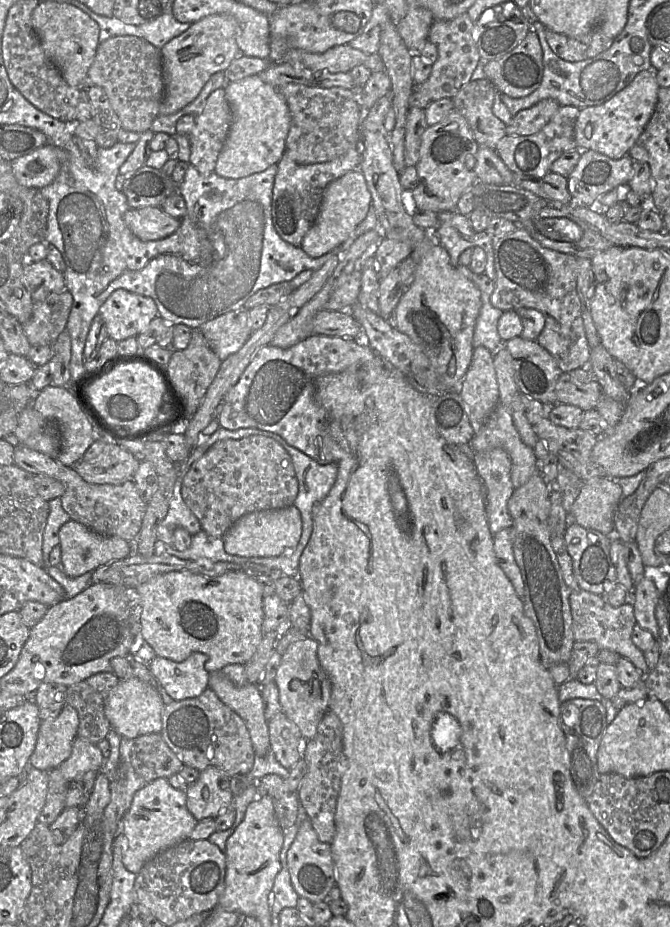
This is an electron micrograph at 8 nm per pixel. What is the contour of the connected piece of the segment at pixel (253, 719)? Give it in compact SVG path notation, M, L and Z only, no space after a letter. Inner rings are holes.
M222 671L211 672L208 688L244 721L257 756L270 752L268 722L264 716L261 686L247 683L235 685Z

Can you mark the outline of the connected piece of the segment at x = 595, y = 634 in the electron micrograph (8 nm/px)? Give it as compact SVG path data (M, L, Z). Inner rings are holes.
M552 536L551 544L557 556L564 582L569 589L574 640L577 642L594 642L600 650L609 650L618 653L621 657L632 662L642 675L645 676L649 672L649 669L645 662L644 653L631 640L633 628L637 625L633 604L627 602L620 607L613 607L605 601L603 595L597 595L583 590L575 579L573 561L566 549L563 537Z

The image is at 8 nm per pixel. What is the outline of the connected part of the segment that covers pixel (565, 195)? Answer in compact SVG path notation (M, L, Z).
M549 172L542 178L514 174L513 185L526 189L550 203L569 204L572 200L567 178L557 173Z

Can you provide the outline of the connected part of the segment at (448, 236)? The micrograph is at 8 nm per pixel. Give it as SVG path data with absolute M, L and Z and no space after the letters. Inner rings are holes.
M457 211L438 214L438 225L430 232L435 241L447 251L450 263L456 267L460 255L469 248L480 247L486 255L485 274L492 281L496 279L492 237L485 232L475 232L469 218Z

